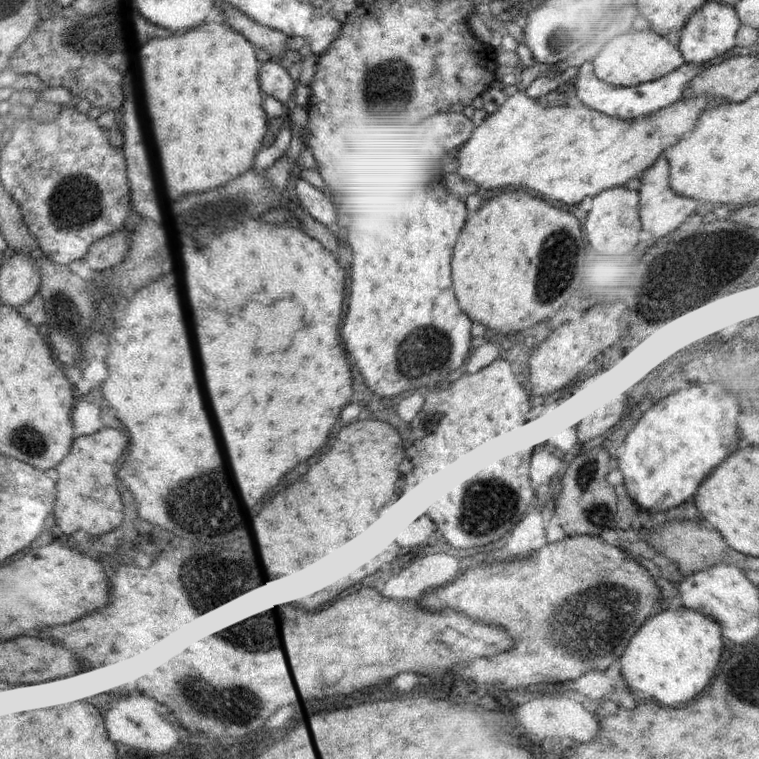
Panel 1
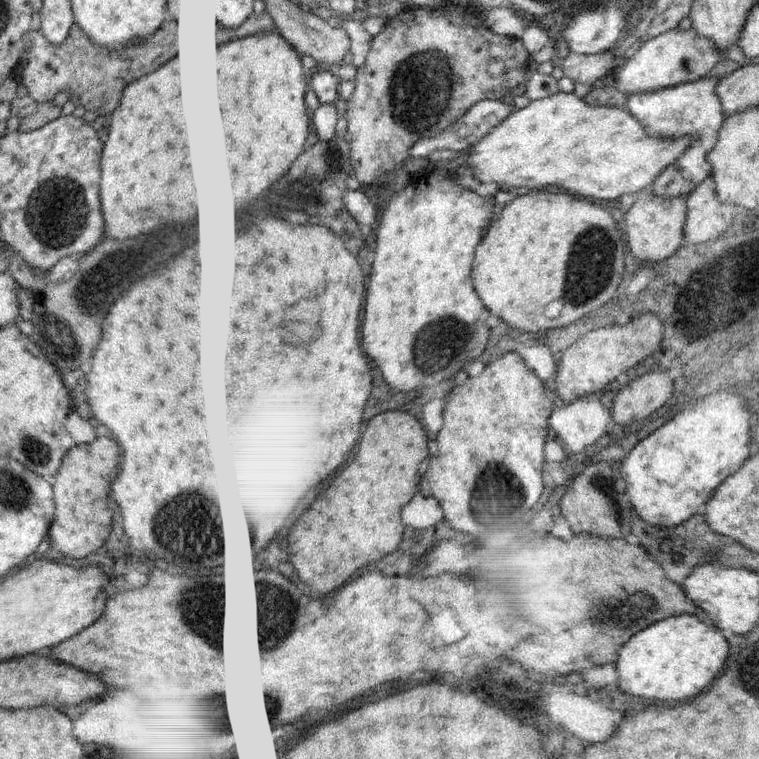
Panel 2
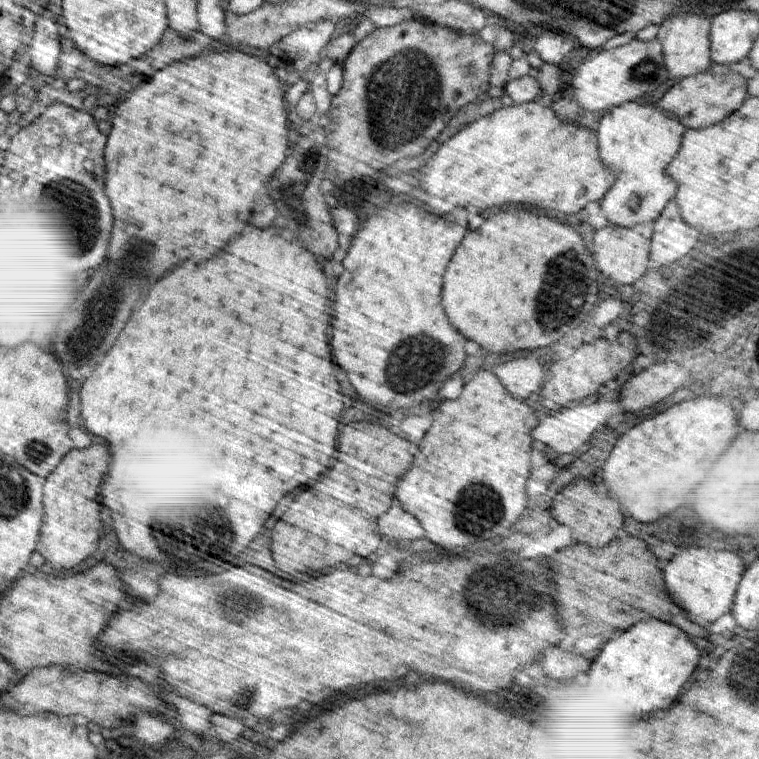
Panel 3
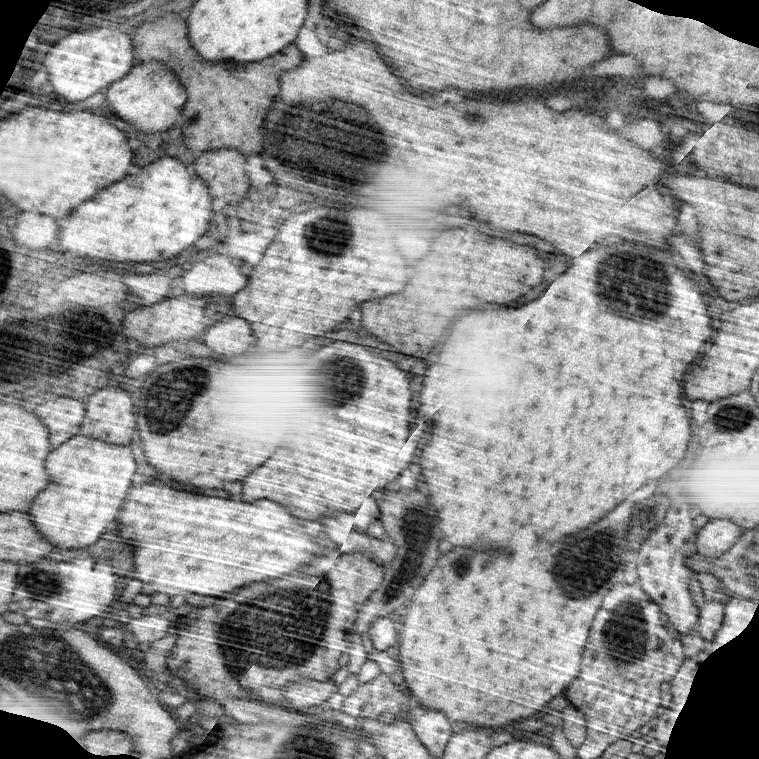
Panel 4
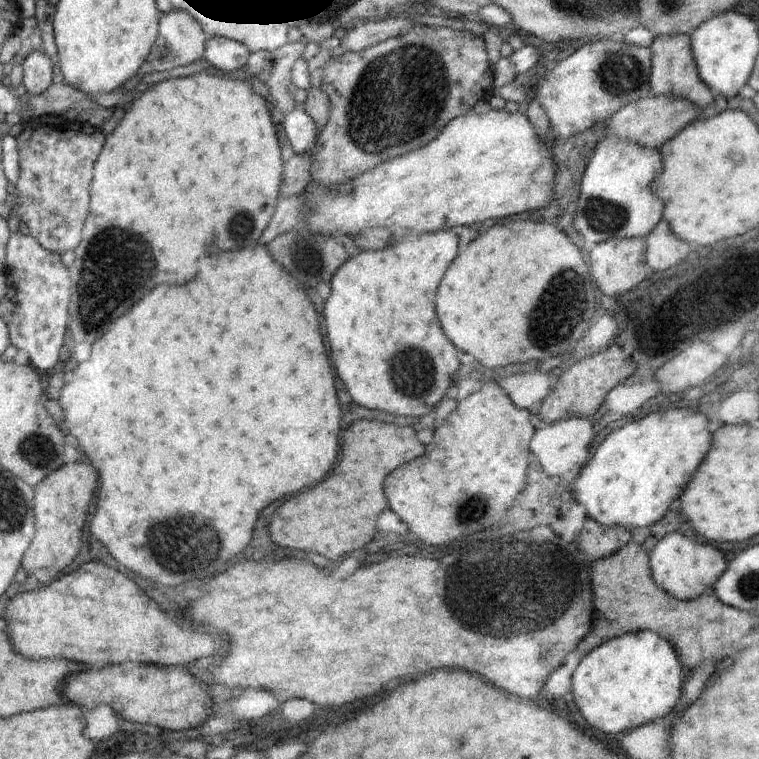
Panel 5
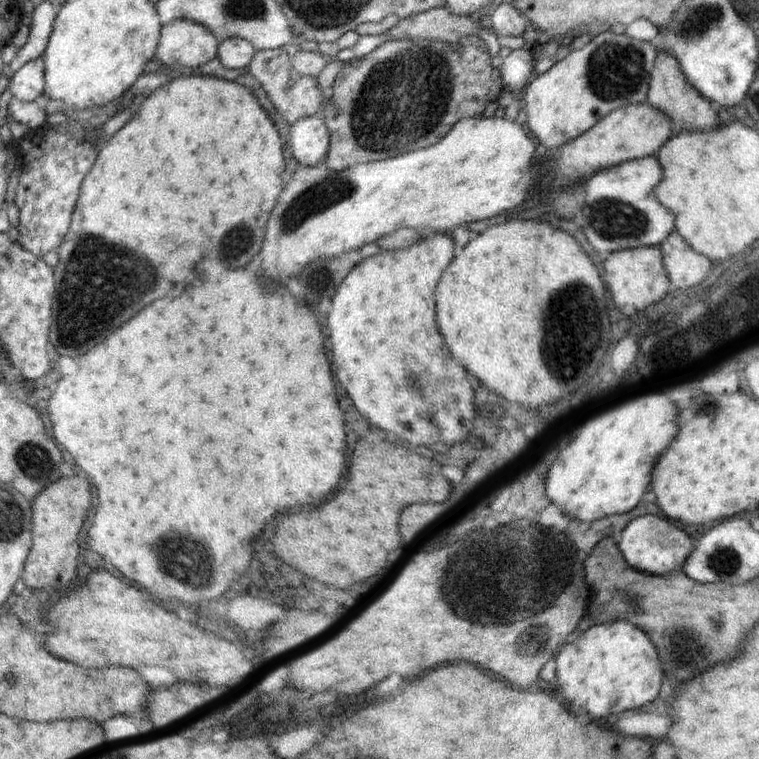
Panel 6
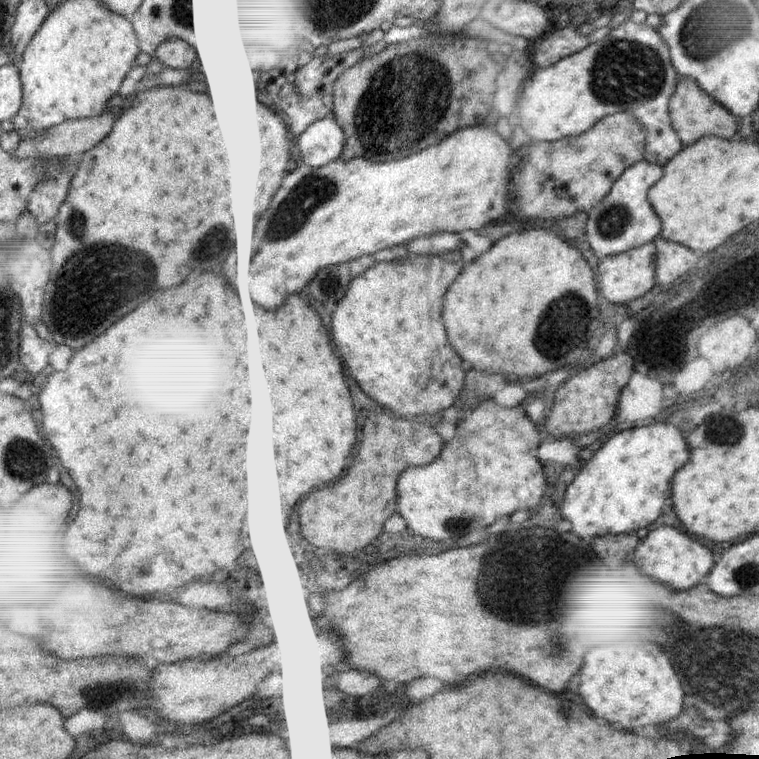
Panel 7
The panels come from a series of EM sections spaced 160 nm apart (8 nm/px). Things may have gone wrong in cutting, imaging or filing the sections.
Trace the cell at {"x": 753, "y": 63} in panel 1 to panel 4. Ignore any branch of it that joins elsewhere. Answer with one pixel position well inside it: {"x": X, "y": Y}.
{"x": 5, "y": 536}

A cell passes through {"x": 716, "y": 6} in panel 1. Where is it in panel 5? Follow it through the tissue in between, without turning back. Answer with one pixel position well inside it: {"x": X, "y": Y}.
{"x": 725, "y": 48}

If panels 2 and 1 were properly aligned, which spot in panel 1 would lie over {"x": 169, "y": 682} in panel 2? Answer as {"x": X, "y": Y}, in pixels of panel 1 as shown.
{"x": 203, "y": 677}

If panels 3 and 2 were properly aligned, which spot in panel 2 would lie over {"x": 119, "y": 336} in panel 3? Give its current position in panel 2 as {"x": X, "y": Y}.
{"x": 102, "y": 330}

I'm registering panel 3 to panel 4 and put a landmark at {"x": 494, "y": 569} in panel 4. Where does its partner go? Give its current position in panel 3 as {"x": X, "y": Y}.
{"x": 217, "y": 225}

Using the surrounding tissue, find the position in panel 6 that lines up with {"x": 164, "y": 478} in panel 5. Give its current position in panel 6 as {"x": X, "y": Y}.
{"x": 161, "y": 483}

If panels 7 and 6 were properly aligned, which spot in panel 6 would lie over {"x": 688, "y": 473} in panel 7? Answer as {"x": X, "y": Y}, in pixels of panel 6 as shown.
{"x": 658, "y": 455}

